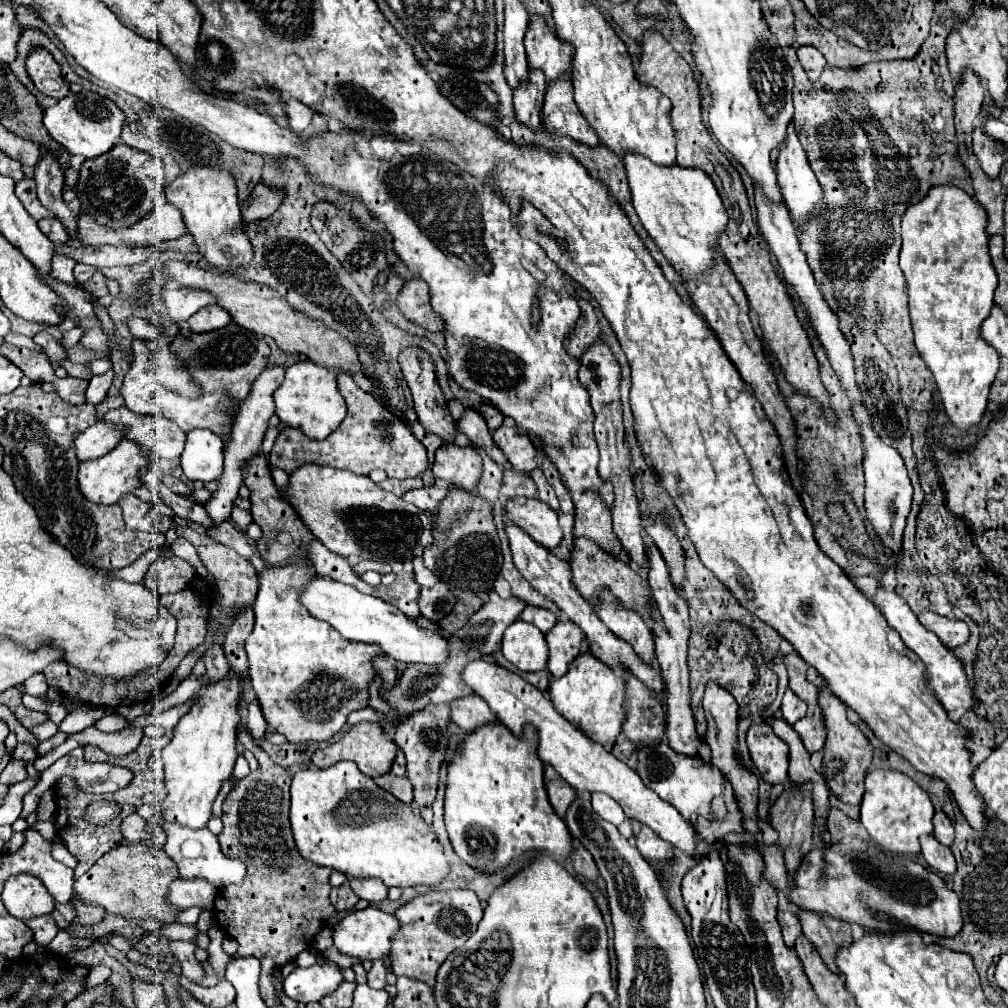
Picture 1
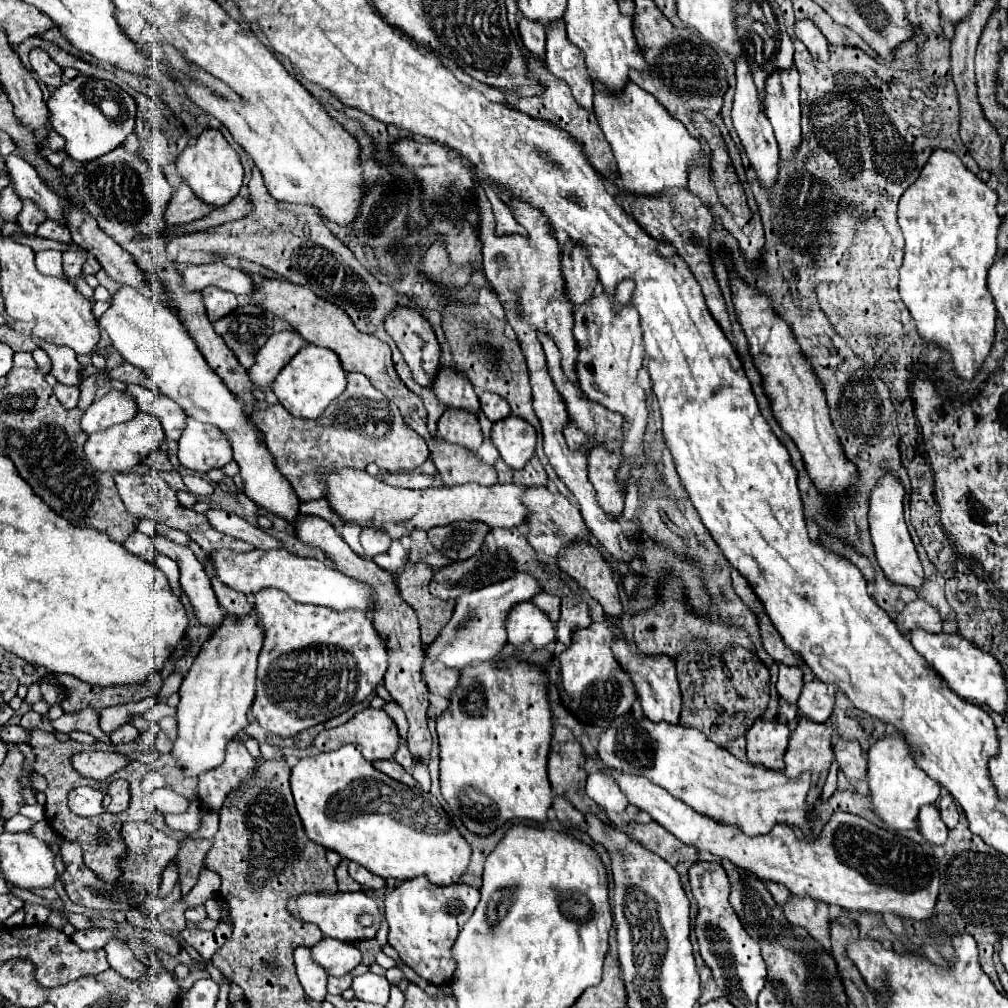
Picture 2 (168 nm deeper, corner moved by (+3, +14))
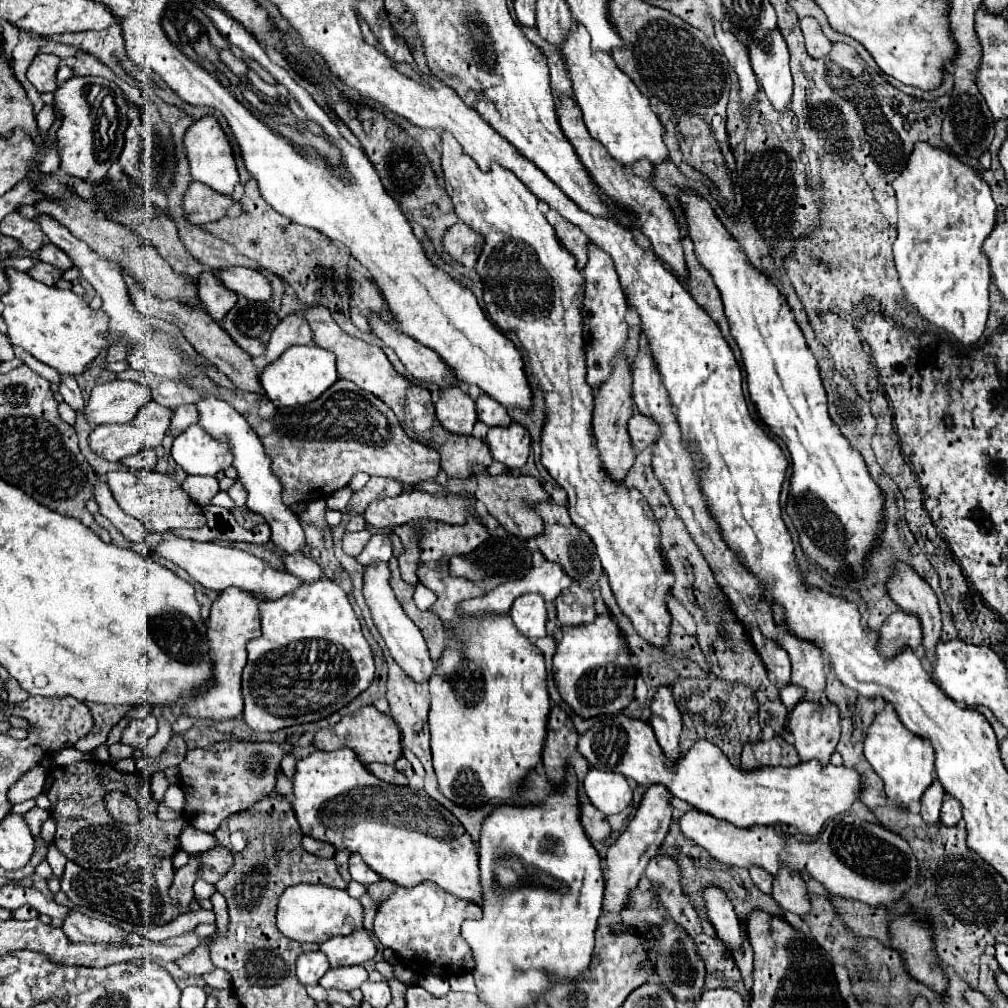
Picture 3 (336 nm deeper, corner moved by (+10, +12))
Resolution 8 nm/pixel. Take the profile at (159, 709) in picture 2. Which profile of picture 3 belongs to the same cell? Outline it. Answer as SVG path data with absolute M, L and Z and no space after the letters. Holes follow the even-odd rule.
M150 714L144 720L130 720L126 730L122 732L122 742L132 748L144 748L148 738L156 734L156 718Z

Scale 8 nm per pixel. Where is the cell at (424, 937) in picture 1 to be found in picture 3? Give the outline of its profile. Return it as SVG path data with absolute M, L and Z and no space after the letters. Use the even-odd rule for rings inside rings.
M420 882L412 888L402 888L398 886L378 908L376 912L376 920L374 920L374 934L376 938L390 950L394 950L394 954L414 972L418 974L454 974L458 970L472 970L472 952L468 948L468 944L464 942L464 938L460 936L460 924L468 918L478 920L480 918L480 906L476 902L470 900L460 900L440 888L436 888L436 884L432 882Z

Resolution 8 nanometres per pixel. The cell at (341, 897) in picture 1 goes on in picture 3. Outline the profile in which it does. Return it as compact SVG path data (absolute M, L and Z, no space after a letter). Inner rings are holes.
M336 850L336 856L334 856L334 862L336 862L338 872L340 872L340 876L344 878L344 882L350 882L350 874L348 874L348 856L350 856L348 850Z

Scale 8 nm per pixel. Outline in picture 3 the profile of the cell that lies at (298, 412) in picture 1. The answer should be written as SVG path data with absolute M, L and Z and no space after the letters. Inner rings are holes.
M292 346L288 348L280 360L268 364L260 374L260 384L266 390L266 396L276 404L282 406L304 406L314 402L322 392L326 392L338 380L334 354L322 350L320 346Z

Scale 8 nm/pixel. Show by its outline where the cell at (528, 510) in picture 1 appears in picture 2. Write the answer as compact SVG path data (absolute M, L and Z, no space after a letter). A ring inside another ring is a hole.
M339 470L325 476L327 478L327 492L325 498L329 500L331 508L343 518L343 522L357 522L359 526L375 526L383 528L393 540L401 540L409 536L413 530L429 530L433 526L445 526L455 520L477 520L487 526L499 526L499 528L513 528L519 524L525 524L527 510L521 502L521 486L515 484L493 484L493 486L481 486L481 484L461 484L461 486L431 486L427 490L403 490L387 486L385 482L379 482L375 476L369 476L363 470Z

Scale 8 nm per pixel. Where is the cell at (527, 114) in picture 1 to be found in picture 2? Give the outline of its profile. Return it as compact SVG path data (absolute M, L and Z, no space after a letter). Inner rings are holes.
M527 18L519 20L519 32L523 46L533 54L545 54L545 26L541 22L527 22Z

